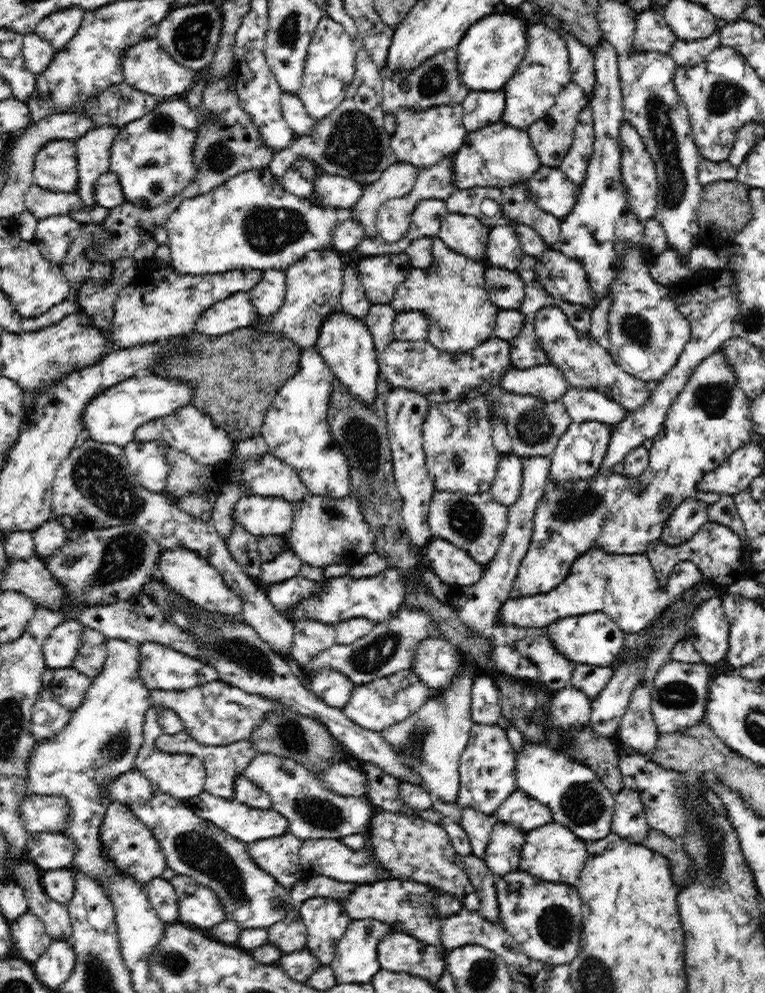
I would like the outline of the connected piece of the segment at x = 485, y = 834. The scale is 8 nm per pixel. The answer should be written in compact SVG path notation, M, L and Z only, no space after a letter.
M471 806L461 808L461 811L460 825L468 835L468 839L470 839L472 855L483 859L490 843L492 825L495 823L494 817L490 814L484 814Z

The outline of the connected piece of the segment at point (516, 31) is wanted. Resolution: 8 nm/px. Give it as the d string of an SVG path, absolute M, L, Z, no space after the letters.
M505 12L493 13L472 25L467 33L461 38L457 46L457 65L462 83L475 91L498 91L508 82L508 79L516 72L518 65L522 62L527 48L527 28L529 23L525 22L518 13Z

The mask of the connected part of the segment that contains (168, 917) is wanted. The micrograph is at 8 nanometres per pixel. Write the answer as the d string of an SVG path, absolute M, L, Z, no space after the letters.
M156 878L143 888L154 911L164 923L176 923L179 917L179 899L174 887L164 878Z

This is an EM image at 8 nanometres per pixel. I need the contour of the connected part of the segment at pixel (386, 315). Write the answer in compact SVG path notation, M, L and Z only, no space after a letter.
M373 304L368 310L368 314L365 314L363 321L372 333L377 352L385 350L391 342L395 341L393 324L397 313L397 310L390 305Z

